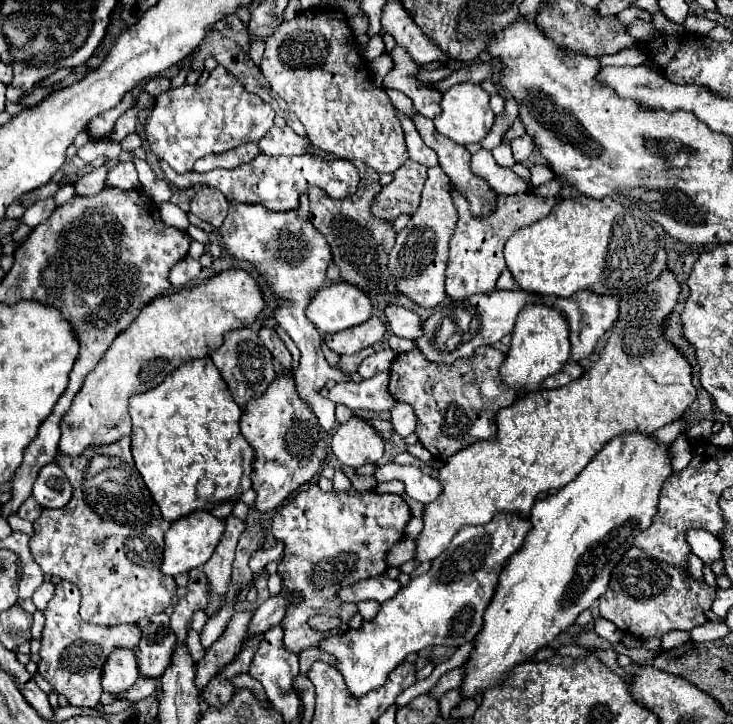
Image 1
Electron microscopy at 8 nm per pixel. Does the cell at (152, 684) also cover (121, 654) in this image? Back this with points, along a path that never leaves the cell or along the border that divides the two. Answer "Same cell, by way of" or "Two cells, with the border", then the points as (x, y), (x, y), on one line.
Two cells, with the border (115, 696), (125, 694), (126, 691), (129, 691), (130, 687), (132, 687), (132, 685), (136, 683), (138, 677), (141, 674)

